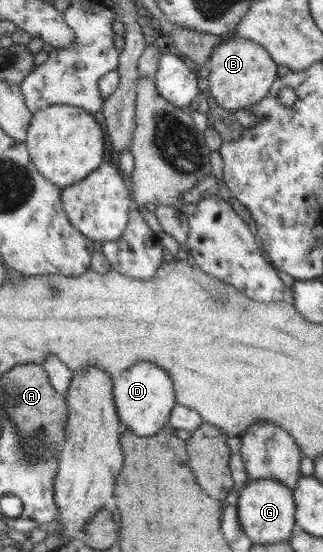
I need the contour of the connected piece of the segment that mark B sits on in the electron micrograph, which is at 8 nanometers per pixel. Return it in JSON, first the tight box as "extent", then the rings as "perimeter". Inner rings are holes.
{"extent":[208,35,279,113],"perimeter":[[[234,35],[214,48],[208,62],[209,92],[222,108],[232,113],[242,108],[250,109],[253,104],[262,100],[272,88],[272,83],[279,77],[278,64],[272,60],[264,47]]]}

